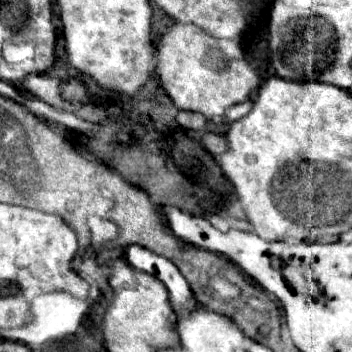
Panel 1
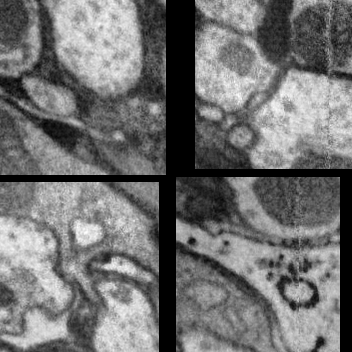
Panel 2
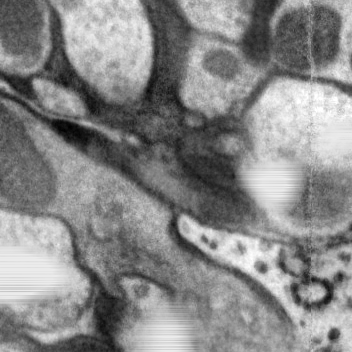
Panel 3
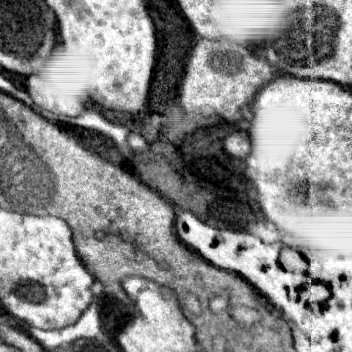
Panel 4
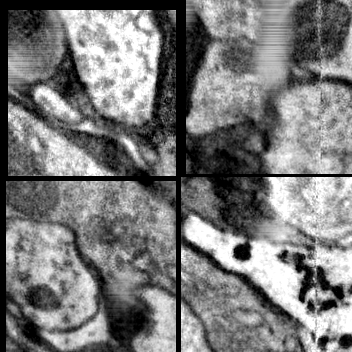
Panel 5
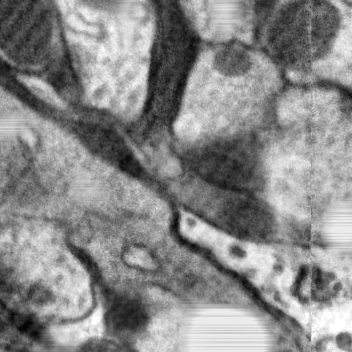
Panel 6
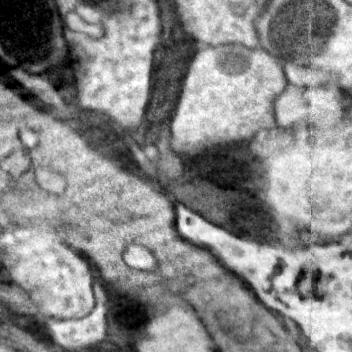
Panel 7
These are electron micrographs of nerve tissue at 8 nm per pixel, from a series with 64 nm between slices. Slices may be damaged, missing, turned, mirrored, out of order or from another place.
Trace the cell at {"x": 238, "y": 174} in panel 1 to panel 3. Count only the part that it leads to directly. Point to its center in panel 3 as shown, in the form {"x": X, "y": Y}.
{"x": 315, "y": 157}

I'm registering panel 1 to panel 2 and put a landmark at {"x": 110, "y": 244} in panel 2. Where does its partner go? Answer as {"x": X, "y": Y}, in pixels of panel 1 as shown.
{"x": 127, "y": 238}

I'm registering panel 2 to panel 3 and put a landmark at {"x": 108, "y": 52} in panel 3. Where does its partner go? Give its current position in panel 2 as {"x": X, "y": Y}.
{"x": 98, "y": 50}

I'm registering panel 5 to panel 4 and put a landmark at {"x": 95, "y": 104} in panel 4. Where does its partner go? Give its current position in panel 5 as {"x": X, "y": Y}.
{"x": 102, "y": 114}

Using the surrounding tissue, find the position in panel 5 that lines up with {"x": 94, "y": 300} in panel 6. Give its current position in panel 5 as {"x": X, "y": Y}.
{"x": 99, "y": 305}

